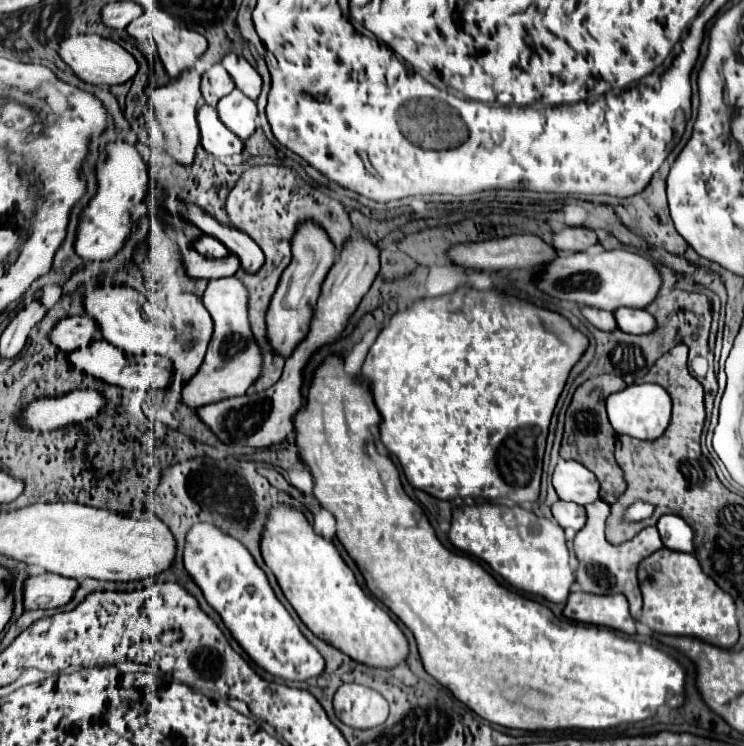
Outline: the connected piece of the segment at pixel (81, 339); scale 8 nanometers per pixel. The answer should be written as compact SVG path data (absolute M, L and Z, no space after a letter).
M87 315L67 317L55 325L55 329L51 331L51 339L57 347L71 353L75 349L81 349L81 347L93 343L97 331L99 331L97 323Z

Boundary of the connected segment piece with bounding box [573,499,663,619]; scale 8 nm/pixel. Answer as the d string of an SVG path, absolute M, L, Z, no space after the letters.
M601 499L595 503L585 505L587 511L587 523L585 527L575 535L573 539L573 549L579 559L579 569L577 569L577 583L581 591L585 593L597 593L597 595L613 595L613 593L623 593L631 605L631 615L639 619L641 615L641 591L637 585L637 565L655 553L657 549L663 547L659 539L657 527L645 527L635 539L625 541L621 545L611 545L605 539L605 519L609 515L609 505Z

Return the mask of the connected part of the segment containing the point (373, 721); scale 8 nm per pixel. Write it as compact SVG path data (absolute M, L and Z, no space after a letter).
M341 685L333 699L335 715L349 727L371 729L381 725L389 715L385 697L365 685Z

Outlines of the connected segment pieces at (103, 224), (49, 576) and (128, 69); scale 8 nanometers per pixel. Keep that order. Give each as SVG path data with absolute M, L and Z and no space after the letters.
M127 143L107 145L107 159L103 161L97 177L99 177L99 189L81 215L75 251L81 259L109 261L125 247L129 235L133 233L135 221L131 217L131 211L147 197L151 187L151 177L137 149Z
M53 573L31 575L23 583L23 607L25 609L55 609L71 601L77 581Z
M101 35L67 37L59 45L59 55L81 81L91 83L91 85L119 85L133 79L137 73L135 57L129 51L125 51L121 45L117 45L115 41L105 39Z

